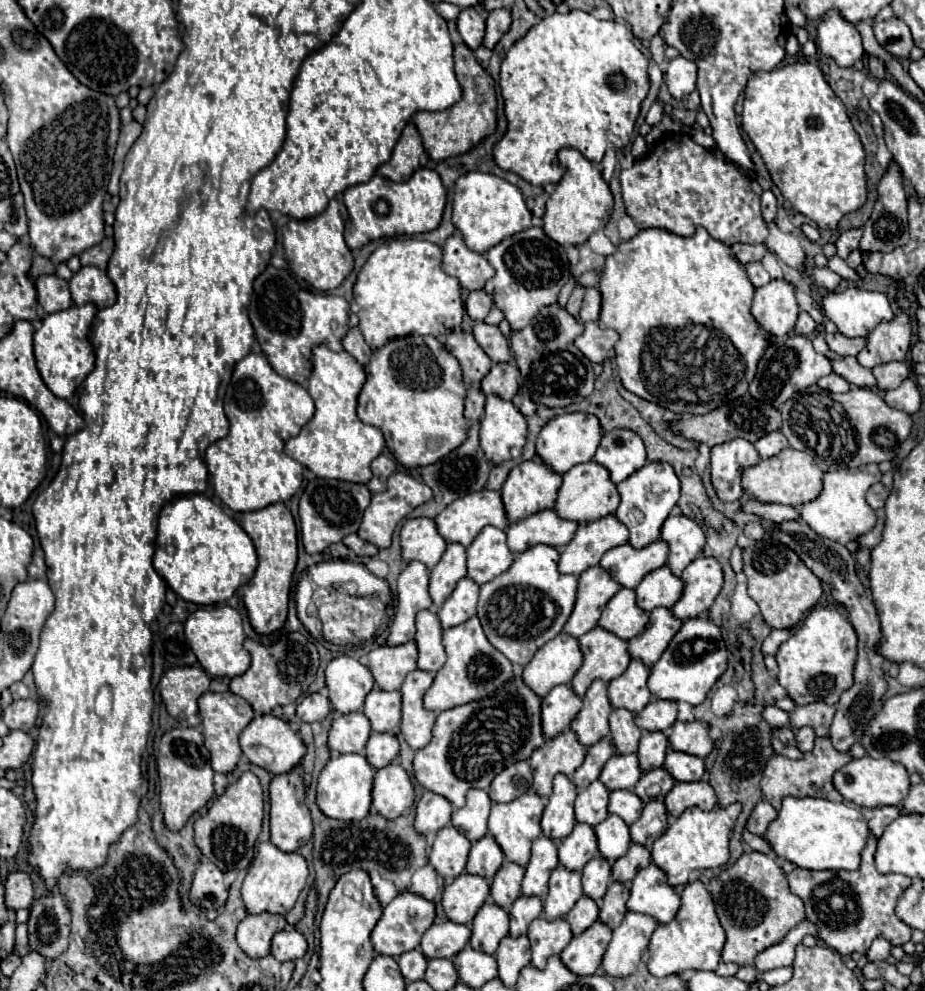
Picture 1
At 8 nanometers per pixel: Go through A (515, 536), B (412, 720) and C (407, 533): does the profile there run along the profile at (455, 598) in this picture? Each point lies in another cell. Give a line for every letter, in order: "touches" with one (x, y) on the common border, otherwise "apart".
A: apart
B: apart
C: apart

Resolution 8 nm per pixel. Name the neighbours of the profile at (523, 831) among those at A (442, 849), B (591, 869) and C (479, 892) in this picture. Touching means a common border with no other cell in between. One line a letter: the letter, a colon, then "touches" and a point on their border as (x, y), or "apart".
A: apart
B: apart
C: apart

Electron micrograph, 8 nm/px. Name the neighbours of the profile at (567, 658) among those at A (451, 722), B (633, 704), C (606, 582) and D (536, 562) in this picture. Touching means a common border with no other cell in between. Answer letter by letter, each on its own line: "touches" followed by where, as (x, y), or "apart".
A: touches (528, 687)
B: apart
C: touches (570, 635)
D: touches (540, 648)

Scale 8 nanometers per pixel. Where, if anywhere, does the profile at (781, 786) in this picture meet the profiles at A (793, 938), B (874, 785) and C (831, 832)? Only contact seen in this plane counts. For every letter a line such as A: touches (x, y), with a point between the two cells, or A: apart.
A: apart
B: touches (836, 771)
C: touches (800, 797)

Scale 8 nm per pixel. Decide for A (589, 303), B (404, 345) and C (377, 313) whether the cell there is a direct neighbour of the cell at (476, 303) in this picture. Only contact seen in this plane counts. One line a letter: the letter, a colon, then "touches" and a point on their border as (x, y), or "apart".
A: apart
B: apart
C: touches (464, 307)

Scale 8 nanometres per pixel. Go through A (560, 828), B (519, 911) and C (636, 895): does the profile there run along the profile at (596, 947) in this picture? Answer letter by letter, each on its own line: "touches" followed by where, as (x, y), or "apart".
A: apart
B: apart
C: apart

